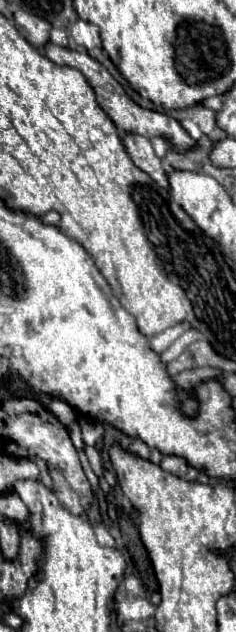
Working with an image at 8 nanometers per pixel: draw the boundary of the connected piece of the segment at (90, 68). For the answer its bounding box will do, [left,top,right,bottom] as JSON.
[44,43,196,151]

